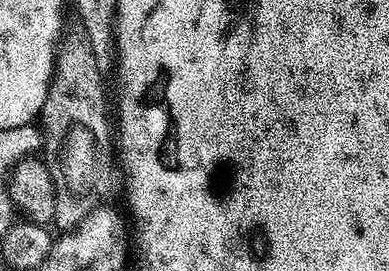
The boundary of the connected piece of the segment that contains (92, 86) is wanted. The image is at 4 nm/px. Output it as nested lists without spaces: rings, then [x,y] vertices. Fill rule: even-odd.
[[[74,29],[67,34],[67,32],[60,38],[56,48],[55,68],[51,73],[51,84],[47,90],[45,97],[45,105],[39,110],[39,117],[37,126],[43,132],[43,146],[41,148],[42,166],[46,167],[49,177],[53,180],[53,193],[55,194],[55,218],[53,220],[54,226],[59,226],[60,232],[70,231],[71,228],[76,227],[86,215],[93,213],[95,207],[100,206],[104,202],[103,199],[111,191],[111,166],[114,168],[117,163],[116,156],[113,154],[113,123],[109,118],[109,95],[103,92],[103,75],[105,75],[104,68],[100,67],[97,57],[93,55],[93,47],[89,44],[89,39],[82,30]]]

